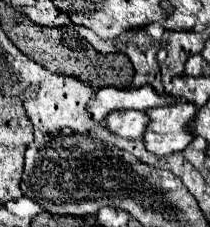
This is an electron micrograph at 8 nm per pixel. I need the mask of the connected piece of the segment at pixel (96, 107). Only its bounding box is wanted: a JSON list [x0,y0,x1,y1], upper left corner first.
[86,85,176,123]

